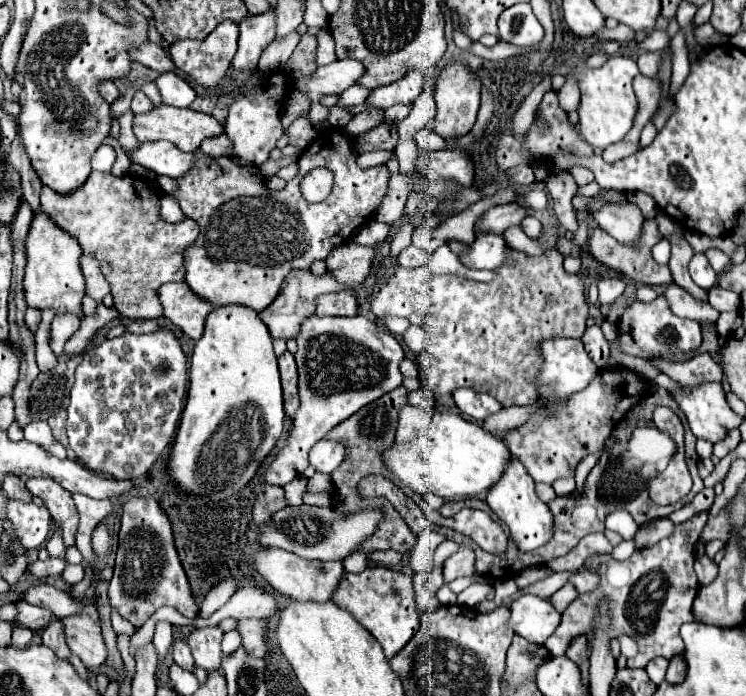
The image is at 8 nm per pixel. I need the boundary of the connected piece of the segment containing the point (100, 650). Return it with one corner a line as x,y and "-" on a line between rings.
87,569
85,577
73,585
71,595
73,599
77,599
81,611
77,615
69,615
61,619
61,623
65,627
65,641
71,653
75,653
87,669
99,669
99,665
103,665
107,659
107,649
101,637
97,609
85,603
85,591
89,589
91,579
93,579
93,571

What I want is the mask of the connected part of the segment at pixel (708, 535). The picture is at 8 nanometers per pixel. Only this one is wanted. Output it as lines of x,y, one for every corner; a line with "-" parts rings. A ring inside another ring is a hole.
725,509
711,521
707,521
703,533
701,533
701,541
707,543
707,541
713,541
713,539
729,539
729,521
727,521
727,515
725,515

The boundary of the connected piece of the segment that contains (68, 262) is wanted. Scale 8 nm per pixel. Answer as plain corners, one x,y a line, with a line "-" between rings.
37,211
25,247
27,247
27,267
25,267
23,289
27,305
41,311
53,309
55,315
71,313
83,319
81,301
85,297
85,279
81,275
81,265
79,265
79,259
83,255
79,243
65,231
61,231
55,223
51,223
45,213

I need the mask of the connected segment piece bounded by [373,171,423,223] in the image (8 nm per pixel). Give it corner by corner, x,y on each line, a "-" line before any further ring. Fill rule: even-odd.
399,171
399,175
391,175
385,199
377,207
377,215
373,215
373,219
381,219
387,223
397,221
403,215
403,207
405,207
407,197
415,191
423,191
423,177
421,175
405,175
401,171

